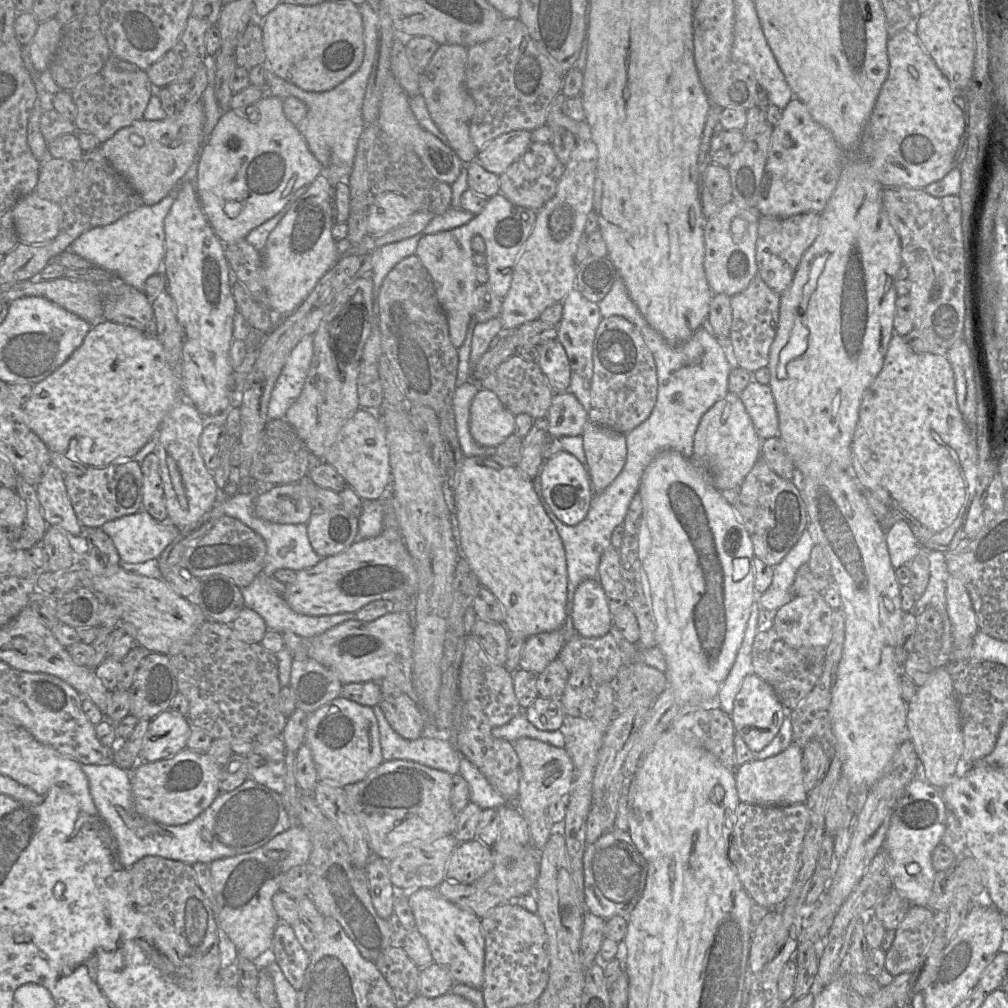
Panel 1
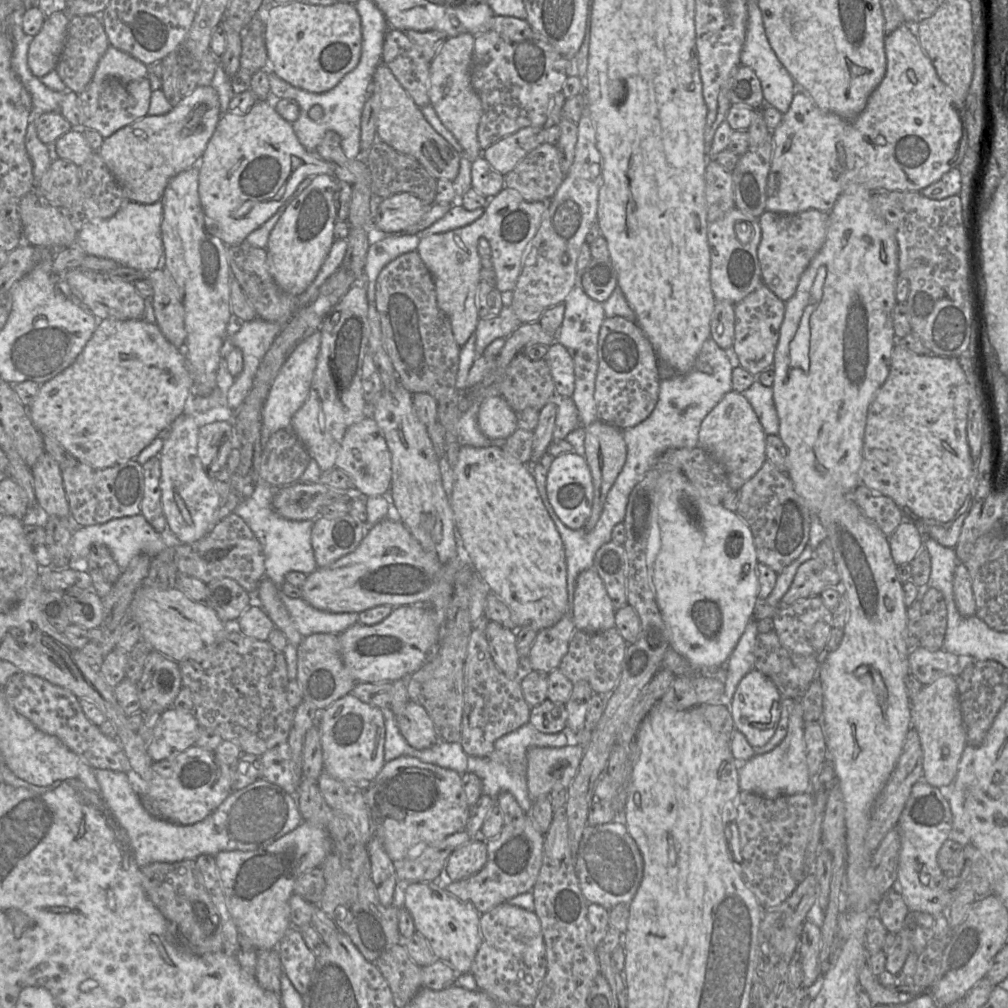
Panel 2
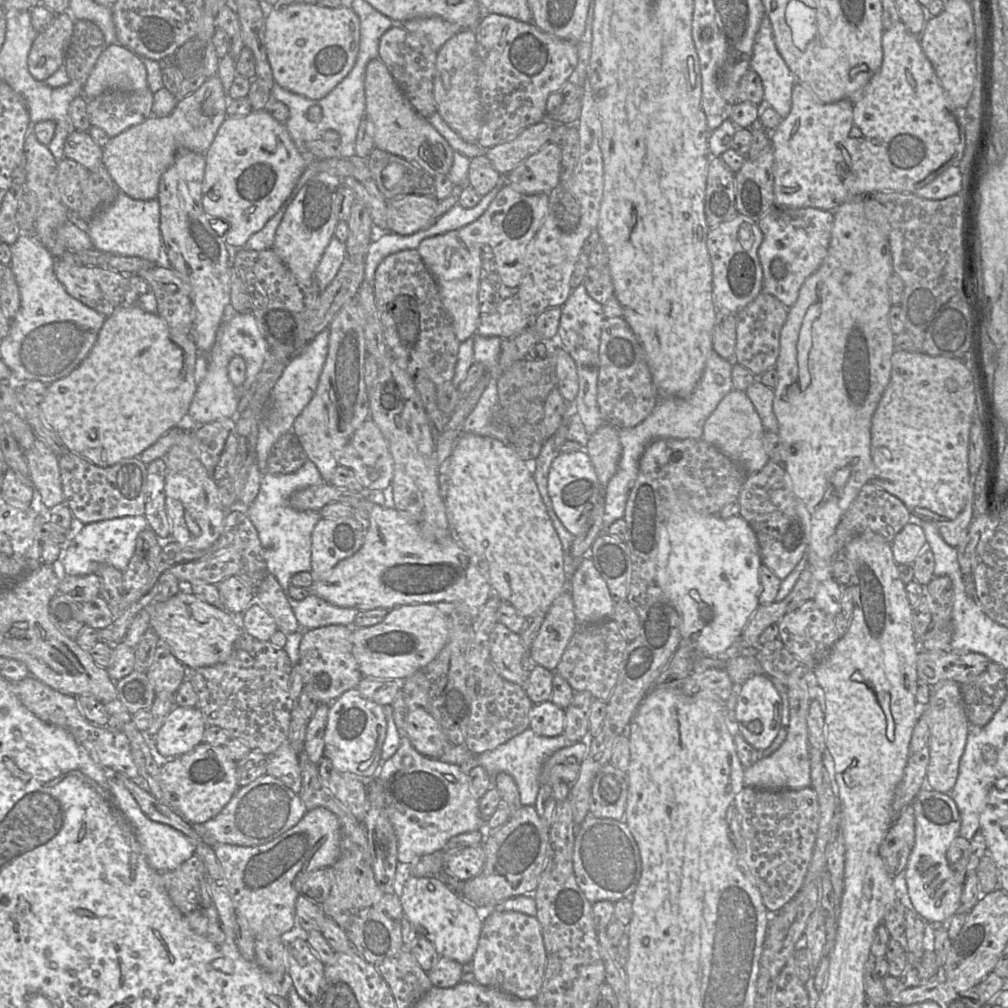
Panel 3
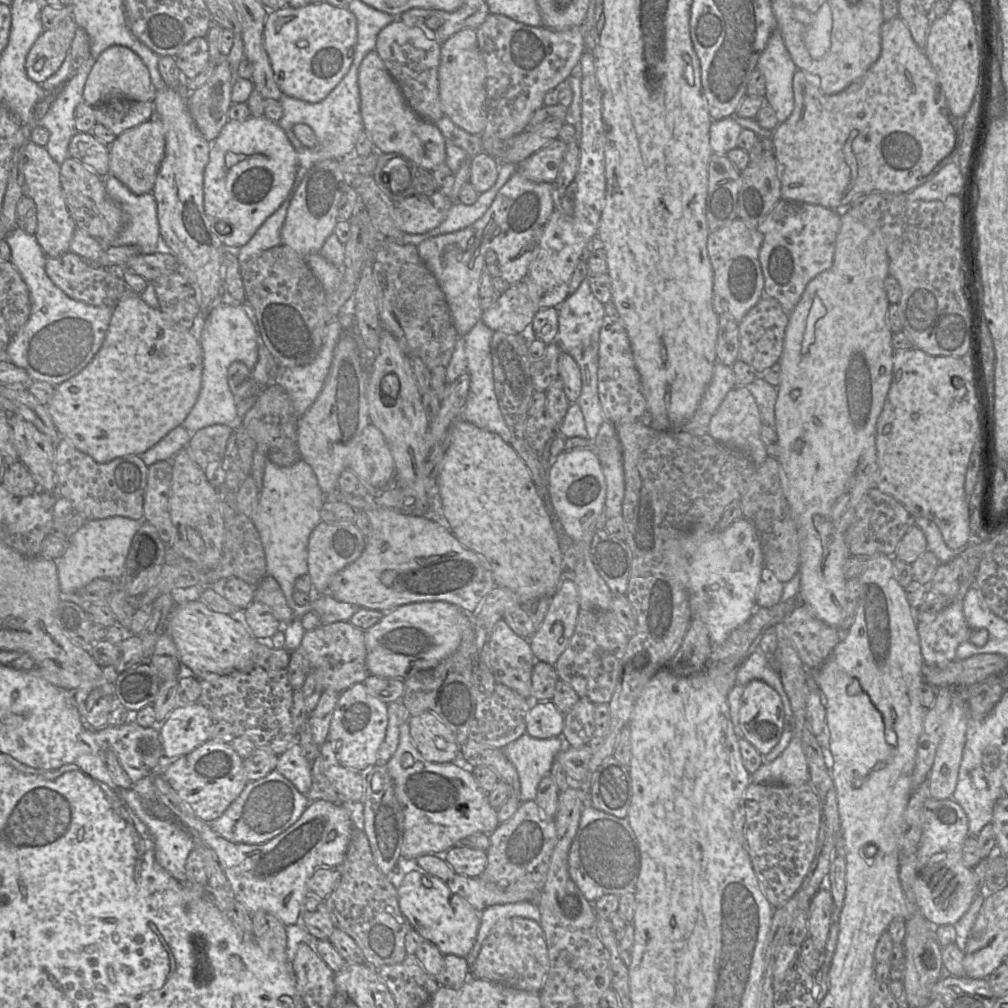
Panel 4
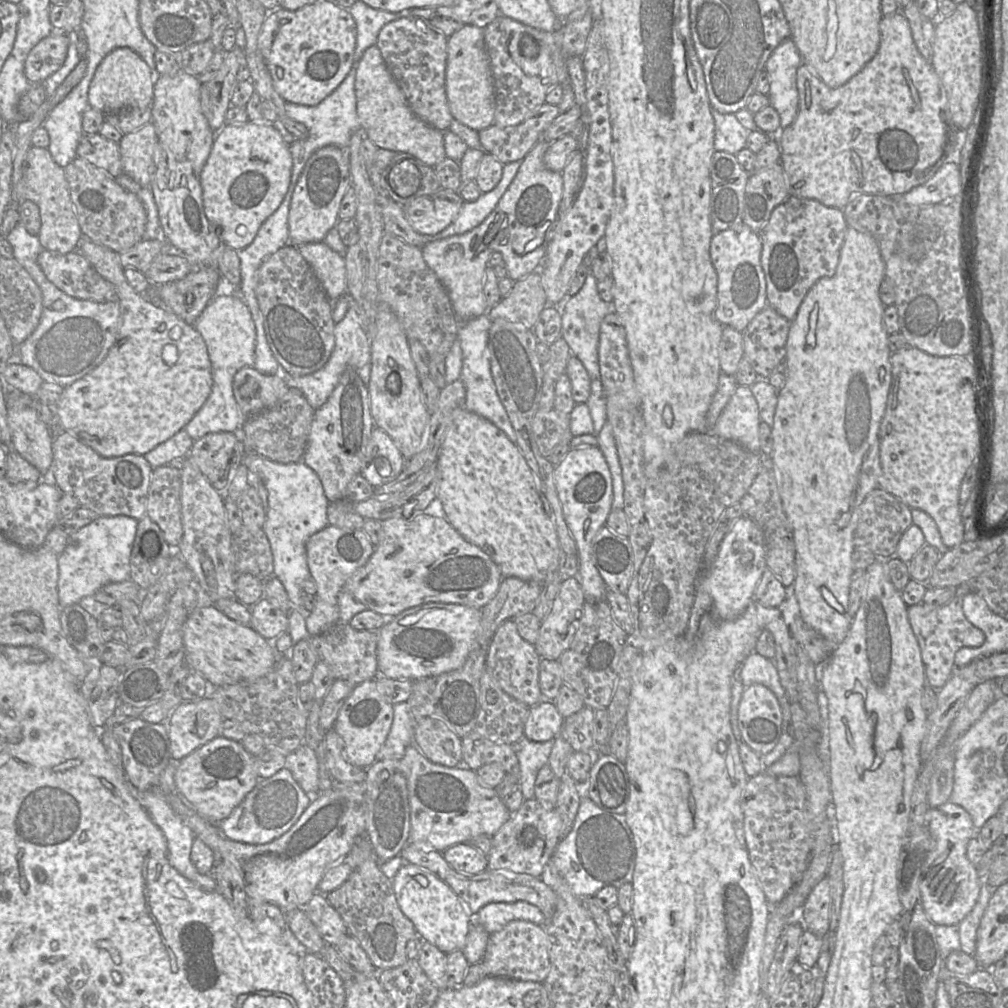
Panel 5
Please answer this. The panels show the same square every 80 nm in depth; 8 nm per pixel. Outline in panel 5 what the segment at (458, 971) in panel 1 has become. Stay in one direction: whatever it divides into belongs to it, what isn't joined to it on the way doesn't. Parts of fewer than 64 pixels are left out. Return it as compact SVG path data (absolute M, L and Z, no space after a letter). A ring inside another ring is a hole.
M406 863L400 867L392 883L398 905L403 914L413 923L418 935L445 954L463 950L474 918L468 913L466 906L460 898L444 881L425 868L412 863Z

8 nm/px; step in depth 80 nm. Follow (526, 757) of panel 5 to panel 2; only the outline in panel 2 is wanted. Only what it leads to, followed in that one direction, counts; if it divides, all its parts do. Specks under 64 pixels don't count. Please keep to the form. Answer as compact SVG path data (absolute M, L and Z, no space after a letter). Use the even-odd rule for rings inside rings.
M531 723L498 738L494 751L485 757L468 756L467 772L476 774L482 781L482 794L496 800L500 793L510 792L524 812L529 812L533 801L529 798L527 787L527 751L531 747L565 747L568 745L564 733L545 734L538 731Z

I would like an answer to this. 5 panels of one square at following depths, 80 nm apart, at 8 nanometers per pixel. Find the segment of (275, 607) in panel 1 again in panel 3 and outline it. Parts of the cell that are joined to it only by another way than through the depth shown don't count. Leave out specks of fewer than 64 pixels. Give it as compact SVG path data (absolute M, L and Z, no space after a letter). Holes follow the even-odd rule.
M312 593L301 601L286 599L300 629L304 631L330 625L353 627L355 617L359 612L357 609L332 605Z

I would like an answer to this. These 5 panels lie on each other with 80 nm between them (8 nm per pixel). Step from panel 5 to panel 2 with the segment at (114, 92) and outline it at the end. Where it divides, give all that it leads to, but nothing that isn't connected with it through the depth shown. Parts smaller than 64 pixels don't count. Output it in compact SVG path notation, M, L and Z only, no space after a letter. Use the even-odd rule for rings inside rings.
M110 45L100 59L91 82L101 83L108 78L131 82L147 75L148 67L145 64Z

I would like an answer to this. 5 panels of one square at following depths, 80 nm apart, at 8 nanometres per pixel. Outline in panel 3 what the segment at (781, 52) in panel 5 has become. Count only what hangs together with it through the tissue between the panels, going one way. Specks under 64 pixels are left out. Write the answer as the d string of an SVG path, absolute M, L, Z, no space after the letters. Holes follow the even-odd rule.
M766 14L755 37L750 68L761 78L763 100L784 119L792 105L796 78L778 52L770 20Z

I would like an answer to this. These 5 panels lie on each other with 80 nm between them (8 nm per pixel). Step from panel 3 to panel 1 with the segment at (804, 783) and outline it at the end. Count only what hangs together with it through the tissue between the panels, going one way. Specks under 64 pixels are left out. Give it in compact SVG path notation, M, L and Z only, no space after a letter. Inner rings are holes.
M791 742L783 751L763 759L754 758L734 768L738 798L746 803L804 803L807 790L803 781L802 747Z

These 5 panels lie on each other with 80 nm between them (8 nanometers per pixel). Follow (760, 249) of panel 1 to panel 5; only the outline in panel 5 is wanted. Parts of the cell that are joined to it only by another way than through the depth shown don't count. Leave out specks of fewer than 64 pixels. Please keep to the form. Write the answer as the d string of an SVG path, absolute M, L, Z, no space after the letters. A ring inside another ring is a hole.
M789 195L782 204L775 207L768 223L758 233L762 242L761 266L766 279L768 305L789 322L794 320L811 287L820 278L835 274L847 228L843 209L827 207L817 200Z

